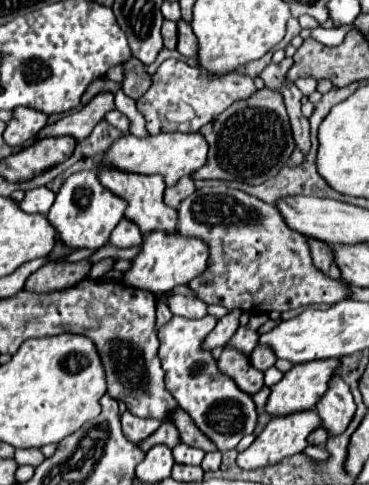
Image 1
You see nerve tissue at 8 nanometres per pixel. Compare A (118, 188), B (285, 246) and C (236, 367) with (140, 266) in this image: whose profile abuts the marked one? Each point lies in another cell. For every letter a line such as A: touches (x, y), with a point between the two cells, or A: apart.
A: touches (162, 230)
B: touches (209, 252)
C: apart

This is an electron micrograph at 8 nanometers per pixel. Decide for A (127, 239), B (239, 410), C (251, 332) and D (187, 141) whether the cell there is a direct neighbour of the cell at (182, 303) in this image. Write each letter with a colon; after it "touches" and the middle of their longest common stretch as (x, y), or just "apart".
A: apart
B: touches (193, 318)
C: apart
D: apart

